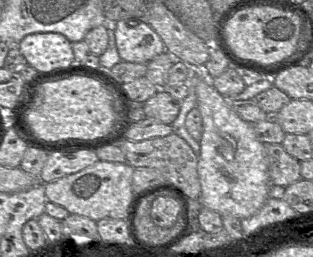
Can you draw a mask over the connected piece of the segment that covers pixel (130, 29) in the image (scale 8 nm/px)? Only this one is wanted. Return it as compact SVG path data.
M121 19L113 24L113 29L122 61L148 63L166 51L160 36L144 19Z

